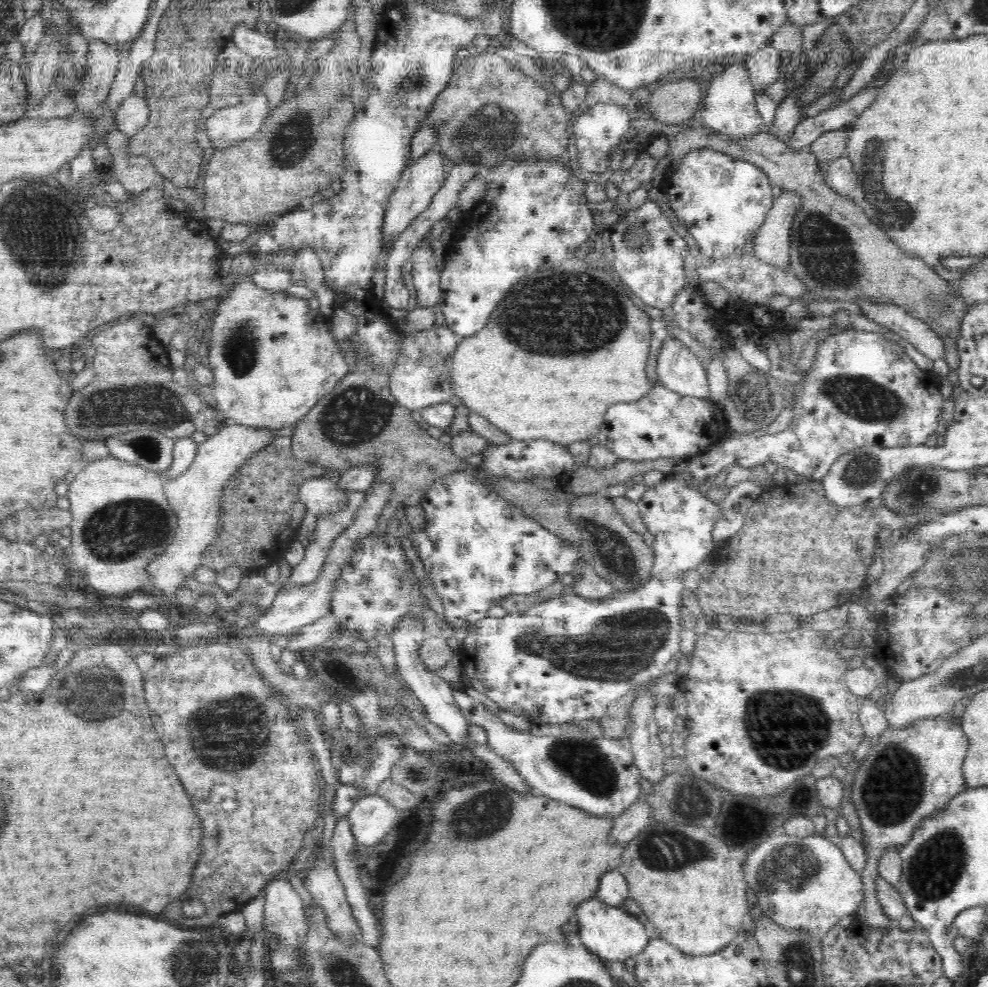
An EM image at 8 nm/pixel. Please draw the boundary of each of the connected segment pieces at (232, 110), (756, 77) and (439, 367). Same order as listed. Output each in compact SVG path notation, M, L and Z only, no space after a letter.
M255 90L246 96L240 103L218 109L213 116L204 120L204 132L212 143L212 151L223 152L243 141L251 140L264 125L270 111L266 95L261 90Z
M772 41L768 42L764 48L758 48L758 51L746 59L747 71L755 91L765 91L770 84L778 80L785 64L784 55L771 44Z
M444 325L428 330L414 330L410 335L403 334L402 350L389 376L389 389L398 407L420 412L424 408L450 400L454 395L453 385L450 363L445 358L452 356L456 347L456 334Z

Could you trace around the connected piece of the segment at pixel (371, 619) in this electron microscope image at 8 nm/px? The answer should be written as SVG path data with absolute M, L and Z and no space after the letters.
M372 531L355 544L354 554L341 568L334 585L330 612L338 619L338 631L348 632L348 636L353 634L356 640L391 639L397 625L409 615L424 619L429 602L422 594L423 590L423 586L416 583L412 563L406 557L399 538Z

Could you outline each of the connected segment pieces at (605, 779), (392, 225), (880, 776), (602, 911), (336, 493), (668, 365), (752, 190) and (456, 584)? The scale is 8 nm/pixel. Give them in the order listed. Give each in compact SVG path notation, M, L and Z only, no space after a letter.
M453 689L452 696L469 724L482 726L489 747L511 762L535 794L548 796L601 818L612 819L641 797L641 774L627 742L606 736L596 738L588 733L582 734L580 730L562 736L532 736L528 731L520 732L502 723L465 691Z
M428 152L423 158L408 165L404 170L398 187L394 190L392 196L386 205L383 223L381 226L381 246L396 242L396 238L402 234L412 224L422 211L425 211L432 202L434 196L439 192L445 180L446 159L440 153Z
M953 712L916 720L909 728L884 730L861 760L851 784L851 801L858 814L861 843L867 861L861 870L863 903L855 917L872 927L889 929L894 920L885 916L877 900L876 882L878 862L890 845L902 847L914 828L926 817L946 808L950 799L967 790L963 762L969 747L968 737L962 731Z
M597 896L590 898L588 902L582 902L576 916L581 944L604 961L623 962L627 958L635 958L649 942L646 929L636 916L626 912L621 906L612 907L602 902Z
M326 477L309 478L299 486L299 501L304 504L308 512L319 514L332 514L346 508L348 492L342 490L335 479Z
M668 336L657 357L658 382L680 396L708 398L707 371L681 341Z
M695 149L687 153L678 168L666 176L660 195L692 234L705 261L752 256L757 230L762 226L774 200L772 183L758 165L711 149Z
M454 471L434 481L419 502L425 514L425 527L405 533L424 565L426 578L444 604L445 619L453 628L464 630L486 618L486 610L500 604L502 598L546 590L548 585L560 582L559 576L572 573L574 564L581 561L580 551L572 543L522 514L521 509L490 490L490 483L484 483L480 476L482 471Z

